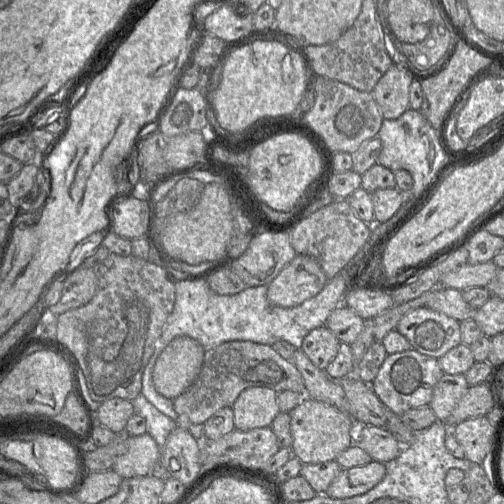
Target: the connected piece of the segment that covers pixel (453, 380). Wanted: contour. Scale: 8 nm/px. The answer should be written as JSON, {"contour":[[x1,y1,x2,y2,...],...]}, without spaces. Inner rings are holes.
{"contour":[[443,374,433,389,429,407,438,421,447,422,451,412,466,394,470,385,464,374]]}

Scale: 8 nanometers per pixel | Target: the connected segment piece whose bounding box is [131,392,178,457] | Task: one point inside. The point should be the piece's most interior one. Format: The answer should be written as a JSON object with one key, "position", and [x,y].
{"position":[159,426]}

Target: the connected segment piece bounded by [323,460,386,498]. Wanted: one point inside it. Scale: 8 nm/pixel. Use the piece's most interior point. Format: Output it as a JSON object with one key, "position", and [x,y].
{"position":[354,481]}

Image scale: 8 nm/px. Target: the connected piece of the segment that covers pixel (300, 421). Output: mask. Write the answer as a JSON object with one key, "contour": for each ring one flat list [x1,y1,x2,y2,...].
{"contour":[[310,397,303,400,289,412,293,437,292,454,302,464,316,464,335,460,355,443,356,422,353,418,323,401]]}

